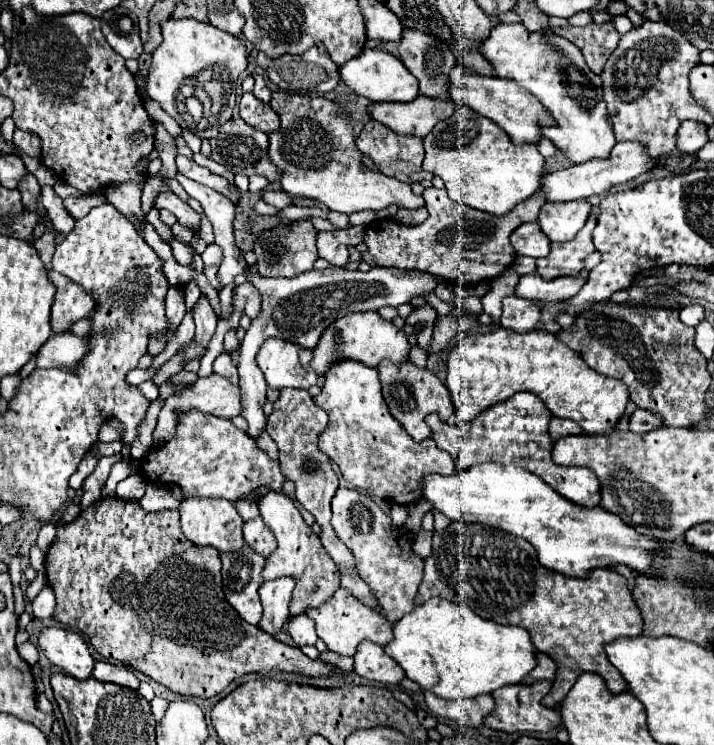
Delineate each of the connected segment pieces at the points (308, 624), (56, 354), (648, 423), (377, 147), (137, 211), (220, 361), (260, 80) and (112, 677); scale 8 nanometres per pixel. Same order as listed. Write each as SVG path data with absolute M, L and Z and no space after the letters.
M306 614L293 616L287 624L287 630L289 630L295 646L305 646L305 644L315 644L317 642L315 622Z
M69 332L51 336L33 356L37 368L63 368L75 366L87 354L87 338Z
M637 408L631 416L629 416L629 430L641 434L641 432L649 432L653 428L657 428L661 424L661 418L657 418L657 414L649 414L649 410L641 410Z
M369 120L365 124L365 128L361 130L359 138L357 138L357 148L361 150L361 154L365 154L367 158L371 158L371 162L379 168L379 172L383 172L385 176L393 176L401 182L419 182L419 180L433 180L433 174L425 172L421 168L423 162L423 138L417 136L401 136L395 134L393 130L389 130L387 126Z
M125 182L117 186L109 186L103 190L103 196L107 202L111 202L115 208L119 208L133 224L139 228L139 222L145 218L141 210L141 190L145 182Z
M223 352L223 354L219 354L219 356L215 358L215 362L213 362L213 372L215 372L215 374L221 374L221 376L225 376L225 378L229 378L229 382L233 382L235 386L239 384L237 368L235 368L235 364L231 362L231 356L229 356L227 352Z
M253 72L251 76L255 78L255 90L253 90L253 94L255 94L259 100L269 102L269 100L271 100L271 90L267 88L267 80L265 80L265 76L261 76L261 74L257 74L257 72Z
M105 660L95 662L93 678L101 680L101 682L115 682L115 684L121 684L121 686L127 686L133 690L139 688L139 678L133 674L133 670L129 670L127 666L121 666L121 664L105 662Z

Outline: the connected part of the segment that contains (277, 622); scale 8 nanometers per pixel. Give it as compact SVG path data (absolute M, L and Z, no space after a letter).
M281 576L277 580L267 580L259 588L263 602L263 618L257 624L267 634L277 634L289 618L289 602L295 590L295 578Z

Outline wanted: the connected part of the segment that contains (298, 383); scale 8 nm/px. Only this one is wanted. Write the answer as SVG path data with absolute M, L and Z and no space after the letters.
M267 338L255 360L269 388L311 388L317 382L317 374L309 366L311 352L293 342Z

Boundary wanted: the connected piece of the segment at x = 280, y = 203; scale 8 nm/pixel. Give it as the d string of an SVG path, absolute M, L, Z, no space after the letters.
M265 190L261 194L261 200L267 202L267 204L271 204L271 206L275 206L277 210L283 210L285 206L289 206L293 202L283 190Z

